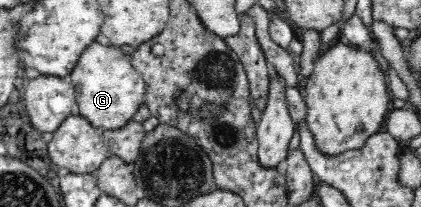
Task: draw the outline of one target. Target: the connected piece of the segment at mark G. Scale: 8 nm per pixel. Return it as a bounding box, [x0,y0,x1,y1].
[72,43,146,130]

